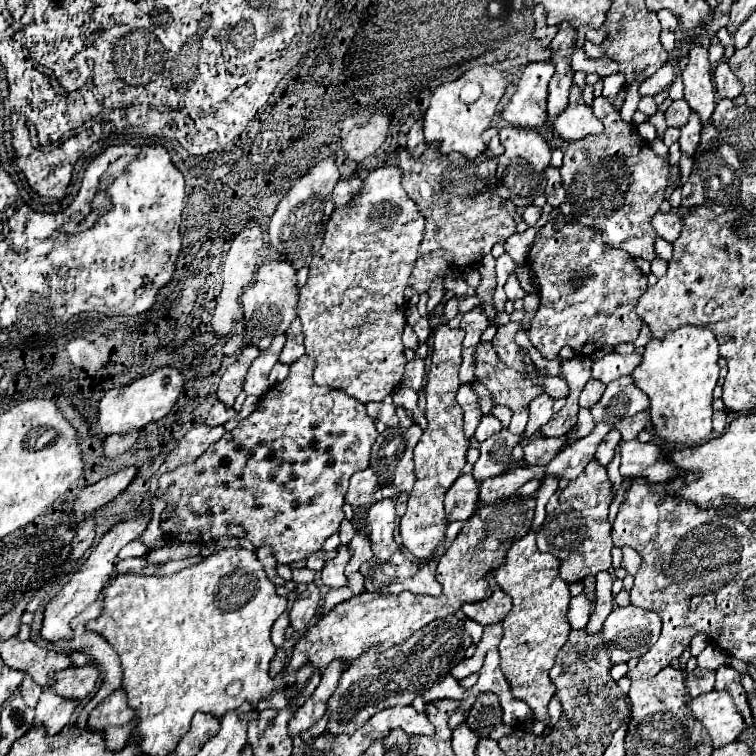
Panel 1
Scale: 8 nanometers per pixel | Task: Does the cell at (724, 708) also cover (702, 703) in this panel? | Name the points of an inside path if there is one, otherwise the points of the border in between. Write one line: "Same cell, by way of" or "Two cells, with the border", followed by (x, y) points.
Same cell, by way of (725, 706)

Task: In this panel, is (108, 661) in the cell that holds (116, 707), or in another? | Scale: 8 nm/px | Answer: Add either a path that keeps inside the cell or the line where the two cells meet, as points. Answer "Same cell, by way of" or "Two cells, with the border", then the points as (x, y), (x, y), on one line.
Two cells, with the border (87, 728), (87, 720), (94, 707), (114, 693), (116, 689), (121, 688)

